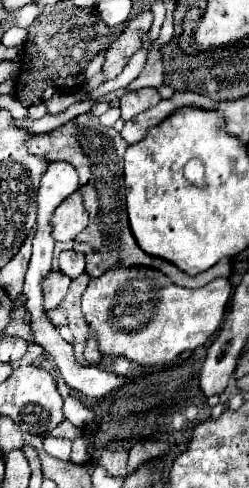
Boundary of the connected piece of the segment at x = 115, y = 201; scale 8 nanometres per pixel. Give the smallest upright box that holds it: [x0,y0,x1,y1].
[26,112,230,288]

